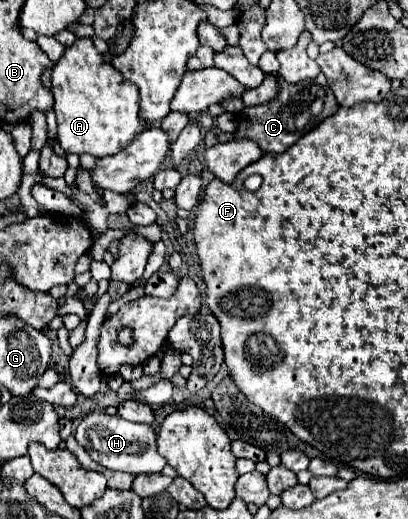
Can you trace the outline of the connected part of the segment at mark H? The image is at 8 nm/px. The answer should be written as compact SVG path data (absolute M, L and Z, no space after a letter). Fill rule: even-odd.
M104 411L88 413L74 433L76 441L88 451L88 455L110 471L128 471L132 475L140 473L160 473L166 461L156 451L156 433L146 423L132 423L120 415L108 415Z

